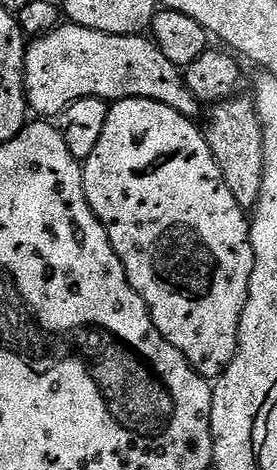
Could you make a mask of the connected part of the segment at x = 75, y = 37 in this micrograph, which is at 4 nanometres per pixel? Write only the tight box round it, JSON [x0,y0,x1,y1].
[23,23,201,119]

